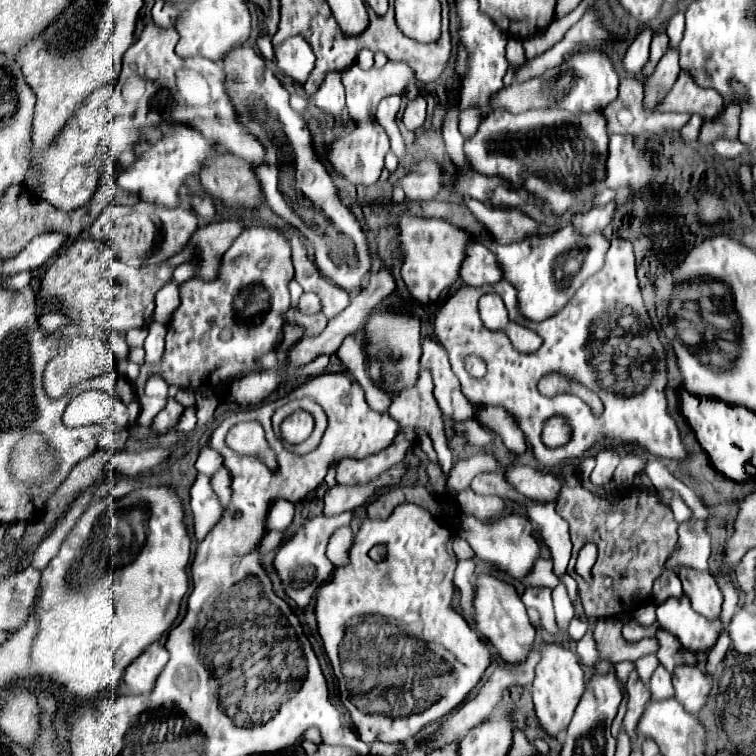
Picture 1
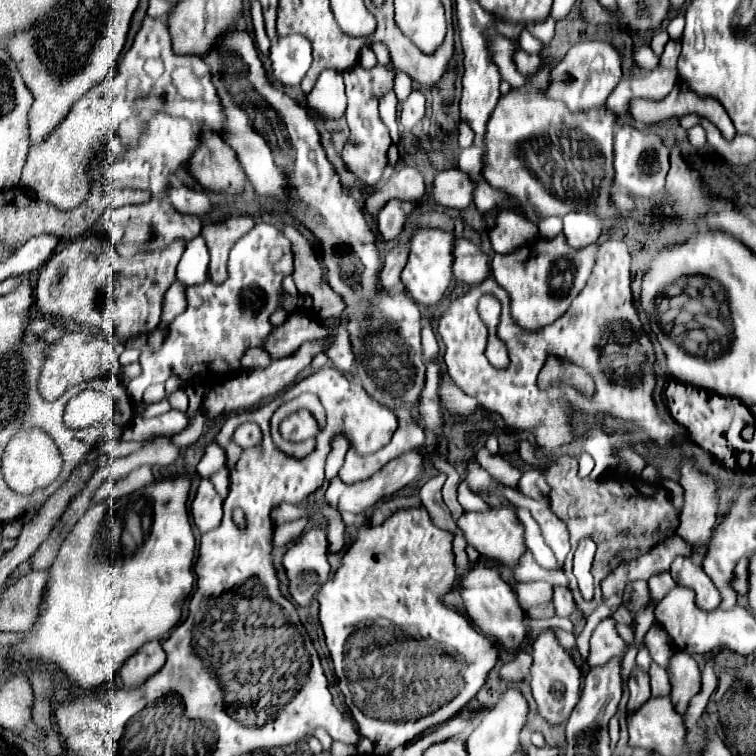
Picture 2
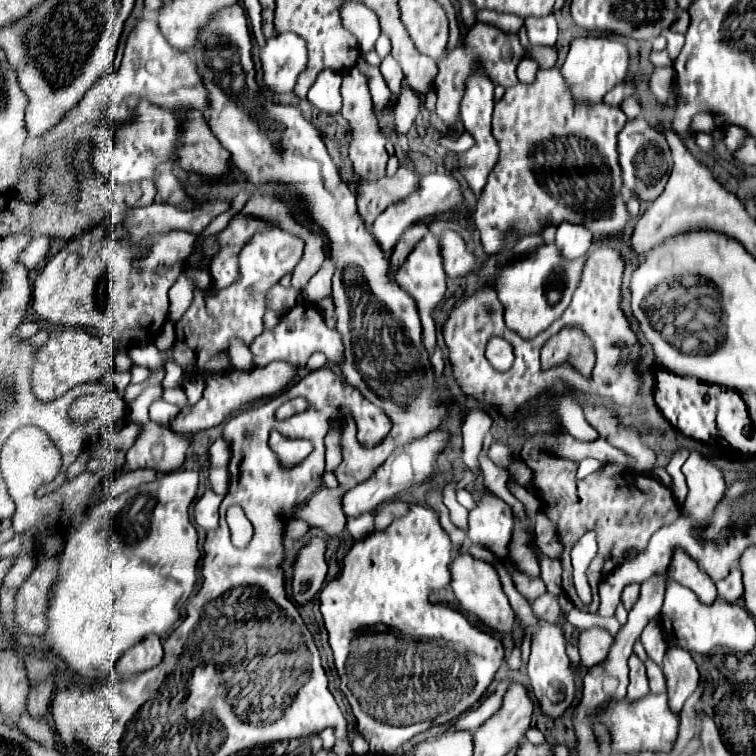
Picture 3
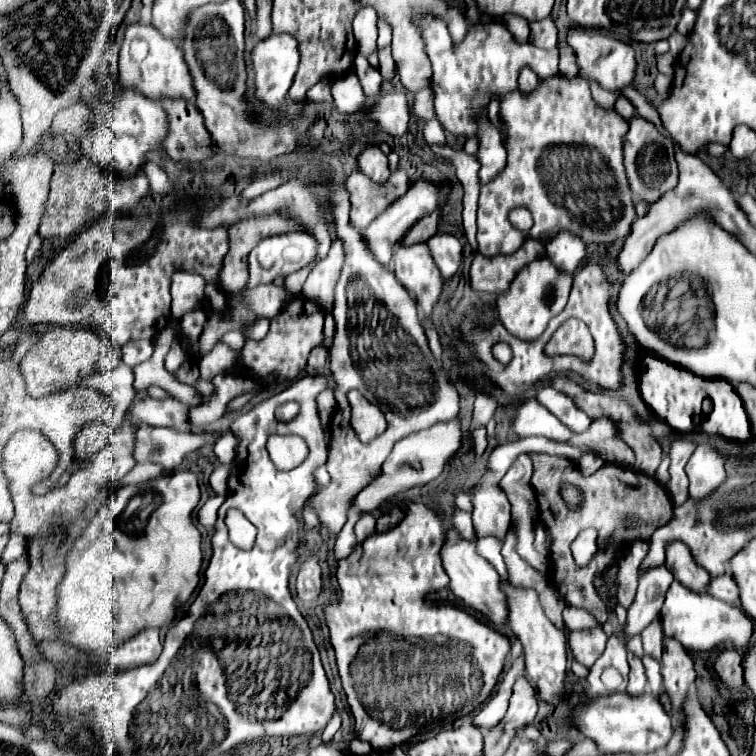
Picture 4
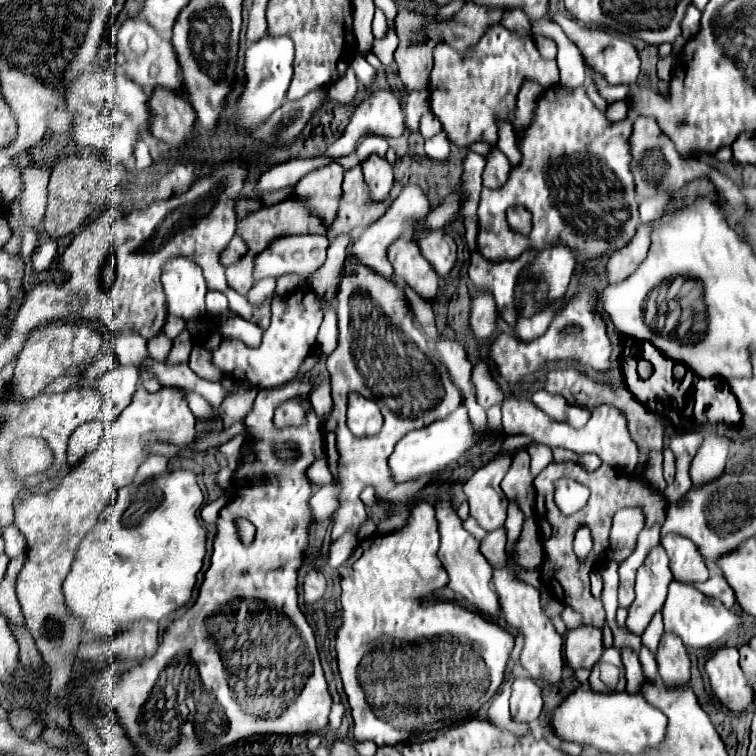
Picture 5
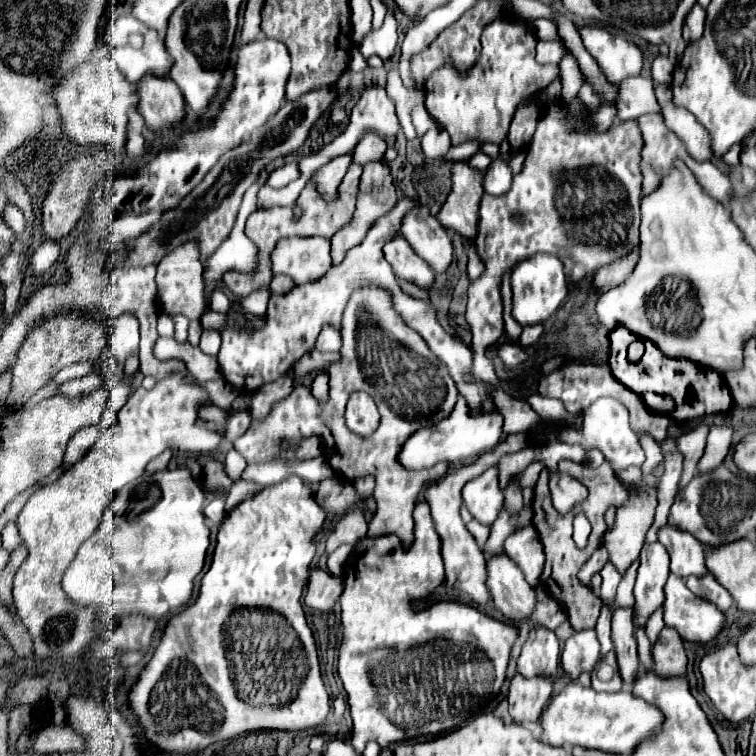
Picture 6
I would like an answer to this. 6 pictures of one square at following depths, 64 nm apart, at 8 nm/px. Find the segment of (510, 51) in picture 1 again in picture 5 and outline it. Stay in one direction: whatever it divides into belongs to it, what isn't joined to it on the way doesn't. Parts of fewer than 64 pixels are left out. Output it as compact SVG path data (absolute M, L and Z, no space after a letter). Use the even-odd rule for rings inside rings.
M526 80L518 92L518 102L516 102L516 112L514 112L514 130L520 132L524 130L530 120L532 120L532 114L534 114L534 108L536 108L536 100L538 100L538 94L542 94L542 86L540 84L534 84L532 80Z

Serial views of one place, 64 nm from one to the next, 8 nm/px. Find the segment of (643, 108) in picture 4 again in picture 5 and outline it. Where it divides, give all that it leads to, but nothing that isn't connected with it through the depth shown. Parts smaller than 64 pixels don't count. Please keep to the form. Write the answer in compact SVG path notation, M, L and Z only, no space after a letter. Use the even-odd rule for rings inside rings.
M590 69L593 80L597 84L599 94L608 101L609 104L618 100L626 100L630 93L630 87L628 85L609 85L600 74L596 74Z

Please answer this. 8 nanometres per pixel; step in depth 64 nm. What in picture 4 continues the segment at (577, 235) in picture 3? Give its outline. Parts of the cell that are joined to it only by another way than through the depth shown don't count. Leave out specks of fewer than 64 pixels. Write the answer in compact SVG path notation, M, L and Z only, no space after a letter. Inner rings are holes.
M560 230L548 244L546 244L546 256L562 268L562 272L576 272L580 262L586 256L586 242L580 236L574 236L572 232Z

